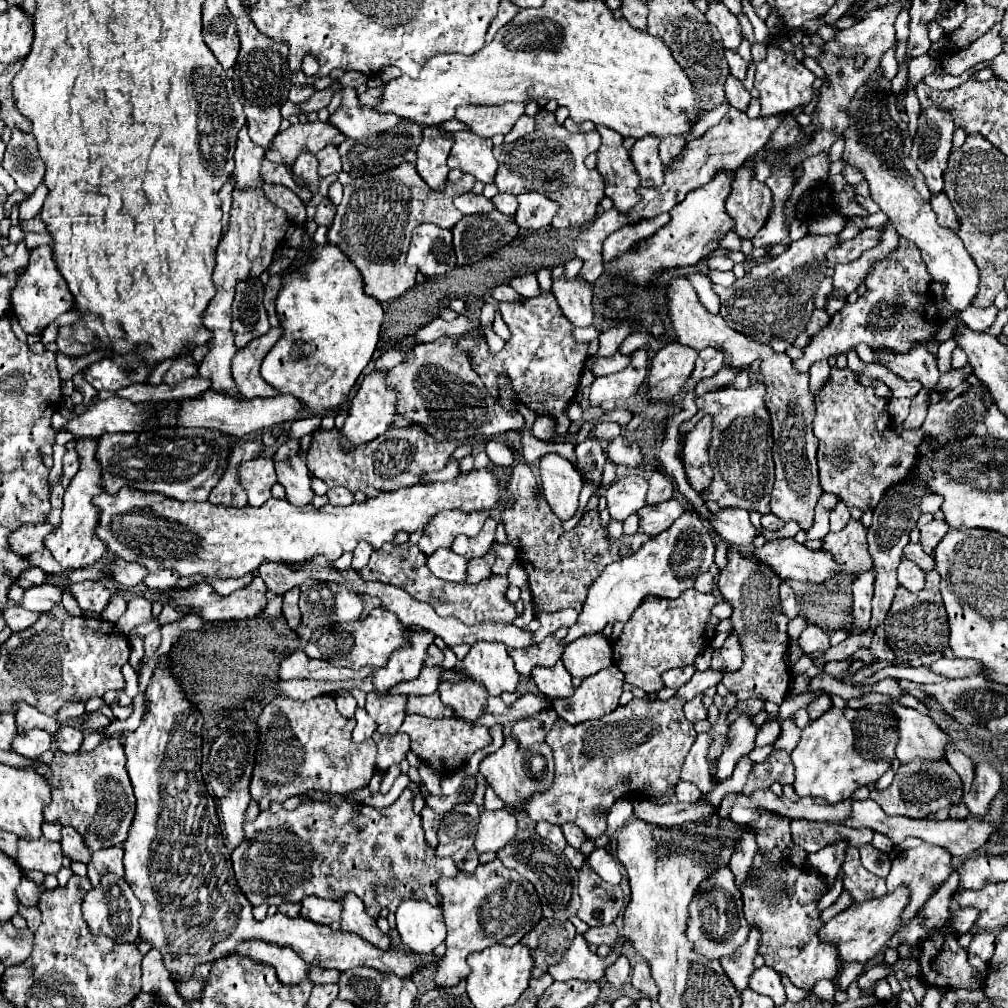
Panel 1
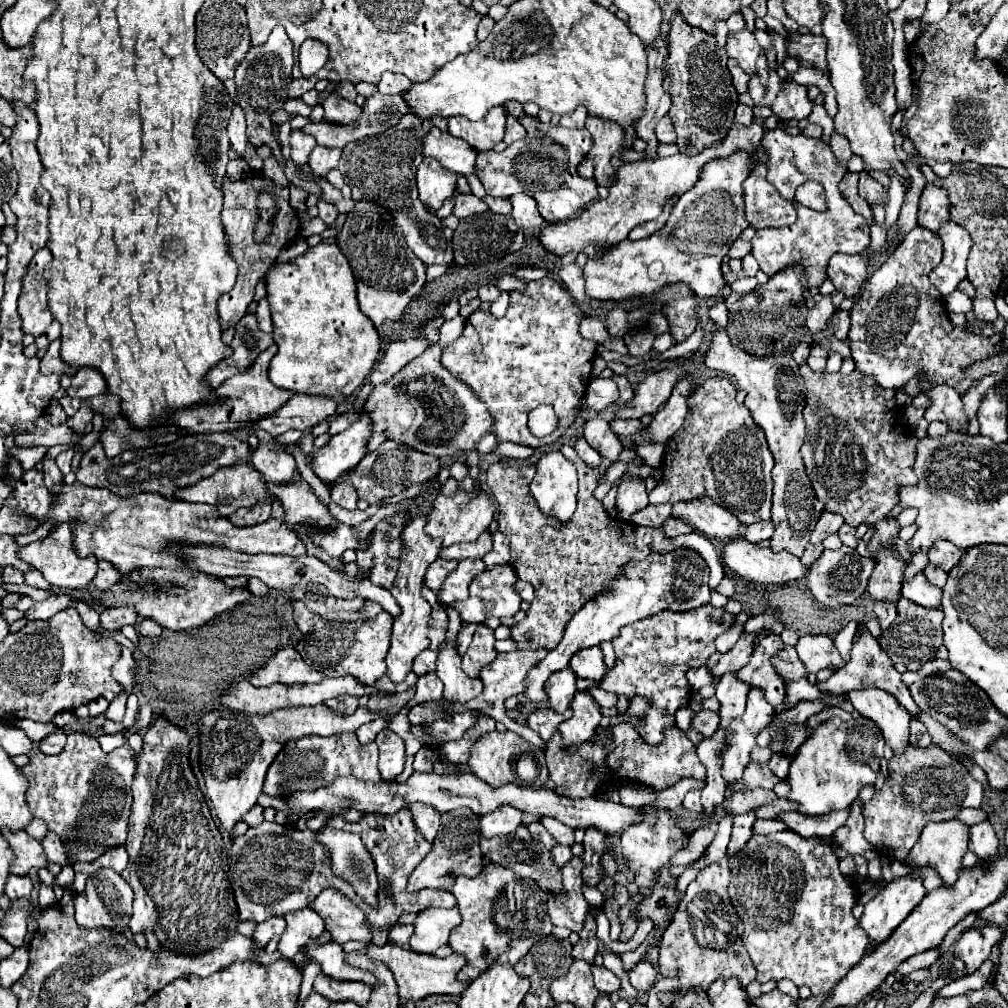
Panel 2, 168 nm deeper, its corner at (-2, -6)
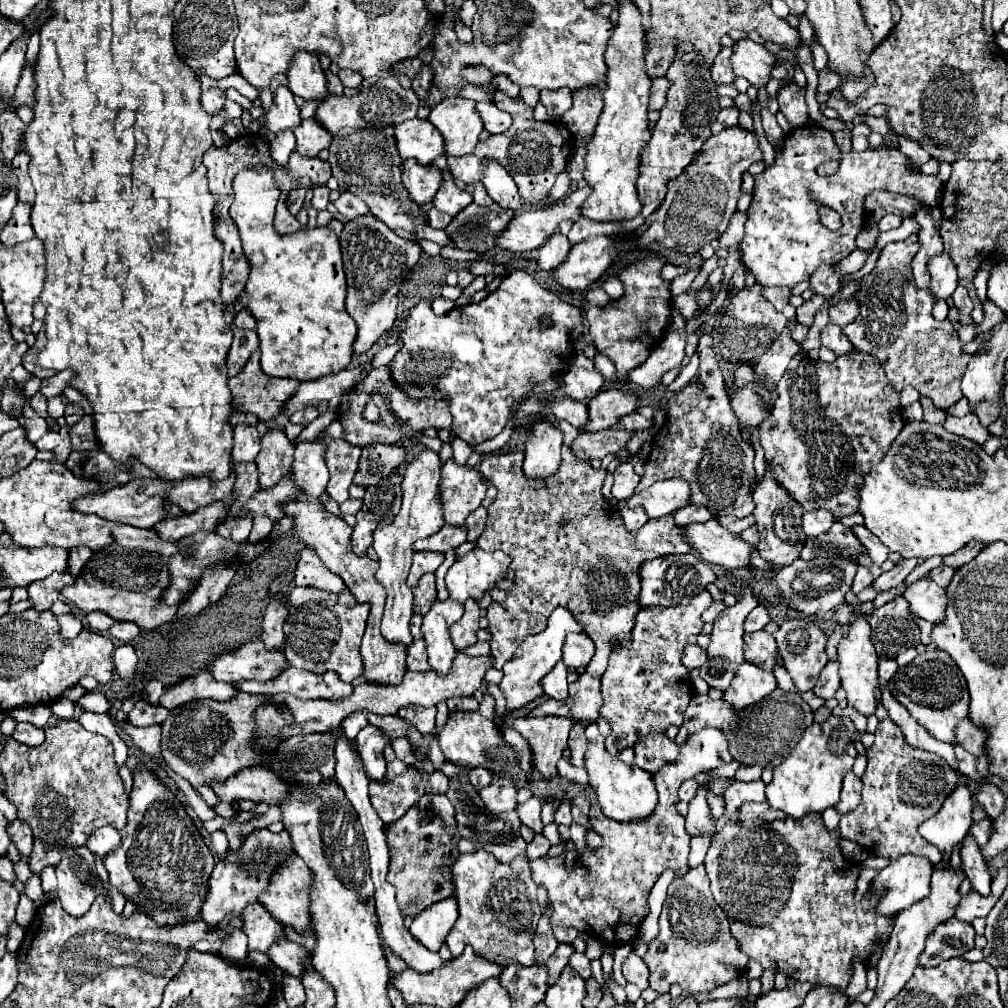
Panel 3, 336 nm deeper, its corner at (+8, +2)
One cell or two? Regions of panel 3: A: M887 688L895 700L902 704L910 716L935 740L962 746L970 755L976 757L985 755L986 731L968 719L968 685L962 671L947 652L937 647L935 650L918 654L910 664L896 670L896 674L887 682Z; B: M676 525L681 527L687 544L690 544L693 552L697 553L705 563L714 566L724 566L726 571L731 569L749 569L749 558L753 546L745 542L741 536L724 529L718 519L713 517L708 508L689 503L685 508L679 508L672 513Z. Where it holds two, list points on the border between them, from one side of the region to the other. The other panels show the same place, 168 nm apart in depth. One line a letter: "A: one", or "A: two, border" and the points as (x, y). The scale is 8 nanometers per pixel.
A: two, border (967, 719), (960, 719), (956, 723), (954, 743)
B: two, border (713, 517), (702, 522), (688, 523), (681, 527)

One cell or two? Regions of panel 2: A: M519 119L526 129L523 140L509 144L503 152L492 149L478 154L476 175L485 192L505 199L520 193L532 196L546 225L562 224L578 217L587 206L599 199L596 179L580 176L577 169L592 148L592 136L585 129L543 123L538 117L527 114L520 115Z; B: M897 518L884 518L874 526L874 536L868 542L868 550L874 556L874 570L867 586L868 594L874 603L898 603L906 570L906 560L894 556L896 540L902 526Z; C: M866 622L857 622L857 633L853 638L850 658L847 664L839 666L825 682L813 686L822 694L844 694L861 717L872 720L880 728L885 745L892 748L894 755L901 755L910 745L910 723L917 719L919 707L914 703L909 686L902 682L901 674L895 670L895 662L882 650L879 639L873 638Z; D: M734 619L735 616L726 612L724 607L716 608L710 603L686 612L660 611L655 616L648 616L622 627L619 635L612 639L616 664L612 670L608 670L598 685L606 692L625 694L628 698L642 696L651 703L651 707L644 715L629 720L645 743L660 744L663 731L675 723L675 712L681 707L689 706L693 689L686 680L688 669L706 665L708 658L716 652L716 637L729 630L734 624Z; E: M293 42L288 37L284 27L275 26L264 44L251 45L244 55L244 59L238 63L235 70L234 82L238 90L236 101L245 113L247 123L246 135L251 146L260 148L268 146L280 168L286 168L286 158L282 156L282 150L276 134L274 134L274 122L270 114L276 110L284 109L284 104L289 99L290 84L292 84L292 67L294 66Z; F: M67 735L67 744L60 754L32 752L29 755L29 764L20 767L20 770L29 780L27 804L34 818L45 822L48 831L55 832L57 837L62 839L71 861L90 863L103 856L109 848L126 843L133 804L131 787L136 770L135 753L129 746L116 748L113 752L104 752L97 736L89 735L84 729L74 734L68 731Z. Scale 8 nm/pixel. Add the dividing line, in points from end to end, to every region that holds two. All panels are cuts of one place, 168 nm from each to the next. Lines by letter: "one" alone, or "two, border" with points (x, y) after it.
A: one
B: one
C: two, border (847, 695), (852, 689), (856, 688), (879, 688), (885, 690), (912, 718)
D: one
E: one
F: one

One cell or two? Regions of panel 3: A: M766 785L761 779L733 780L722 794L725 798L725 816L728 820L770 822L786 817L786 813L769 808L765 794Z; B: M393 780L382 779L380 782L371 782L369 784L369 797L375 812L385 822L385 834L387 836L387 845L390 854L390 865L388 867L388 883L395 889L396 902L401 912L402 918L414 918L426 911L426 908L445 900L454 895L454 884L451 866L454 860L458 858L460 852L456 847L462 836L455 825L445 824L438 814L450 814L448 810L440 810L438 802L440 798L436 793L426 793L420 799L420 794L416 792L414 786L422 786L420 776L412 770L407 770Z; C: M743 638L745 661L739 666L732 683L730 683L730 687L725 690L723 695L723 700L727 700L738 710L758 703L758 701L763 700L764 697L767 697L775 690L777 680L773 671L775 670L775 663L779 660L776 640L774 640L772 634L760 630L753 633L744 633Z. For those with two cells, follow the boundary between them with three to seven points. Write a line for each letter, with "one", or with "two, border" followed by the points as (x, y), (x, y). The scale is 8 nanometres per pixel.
A: two, border (764, 801), (745, 802), (738, 809), (738, 819)
B: two, border (419, 798), (404, 815), (386, 825)
C: two, border (744, 661), (749, 661), (772, 672)

